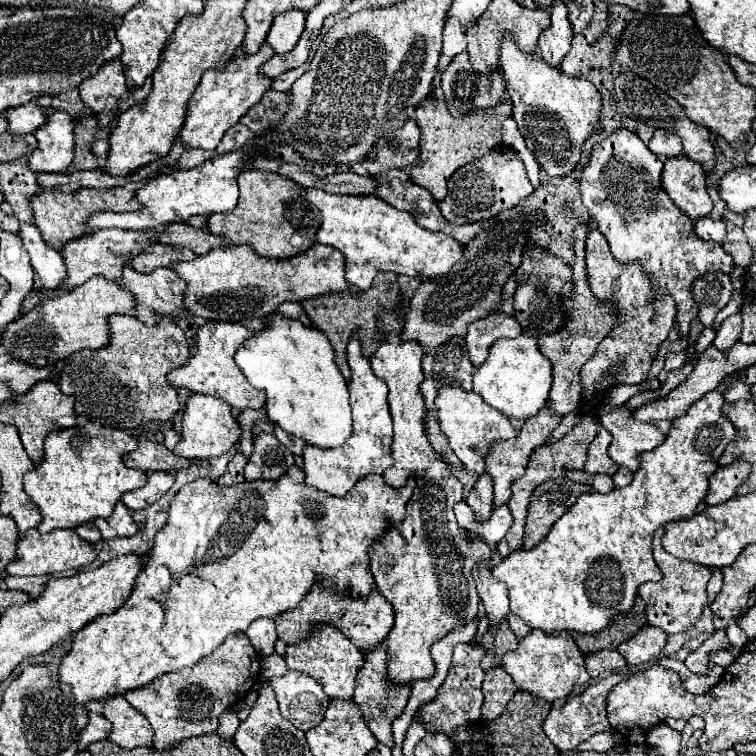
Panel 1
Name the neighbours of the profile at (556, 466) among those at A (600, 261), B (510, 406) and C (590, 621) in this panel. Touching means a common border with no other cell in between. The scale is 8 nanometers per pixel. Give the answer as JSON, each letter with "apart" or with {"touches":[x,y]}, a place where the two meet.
{"A":{"touches":[595,392]},"B":"apart","C":{"touches":[509,553]}}

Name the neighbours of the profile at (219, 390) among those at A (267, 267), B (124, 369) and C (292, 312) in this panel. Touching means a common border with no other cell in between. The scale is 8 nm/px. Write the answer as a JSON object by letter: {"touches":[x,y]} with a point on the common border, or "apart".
{"A":{"touches":[227,321]},"B":{"touches":[176,368]},"C":"apart"}

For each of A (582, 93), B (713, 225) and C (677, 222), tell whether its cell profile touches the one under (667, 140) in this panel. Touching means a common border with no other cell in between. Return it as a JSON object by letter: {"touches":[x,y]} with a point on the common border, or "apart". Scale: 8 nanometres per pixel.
{"A":"apart","B":"apart","C":{"touches":[655,153]}}

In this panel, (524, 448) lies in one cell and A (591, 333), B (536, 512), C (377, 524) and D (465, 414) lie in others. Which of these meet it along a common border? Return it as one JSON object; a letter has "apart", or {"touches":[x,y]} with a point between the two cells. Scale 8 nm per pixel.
{"A":{"touches":[554,410]},"B":"apart","C":"apart","D":{"touches":[492,446]}}

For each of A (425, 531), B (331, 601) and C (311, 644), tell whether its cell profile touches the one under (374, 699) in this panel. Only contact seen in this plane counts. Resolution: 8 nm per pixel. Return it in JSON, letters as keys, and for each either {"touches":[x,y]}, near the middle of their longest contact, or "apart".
{"A":{"touches":[387,668]},"B":{"touches":[373,645]},"C":{"touches":[357,673]}}

